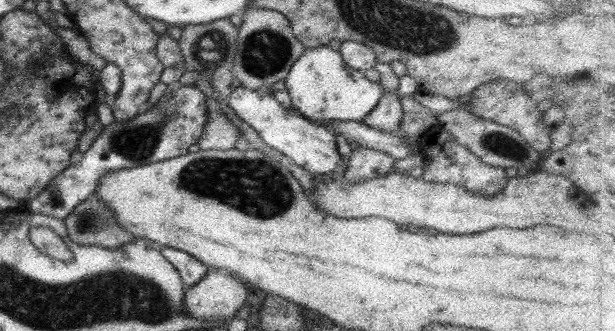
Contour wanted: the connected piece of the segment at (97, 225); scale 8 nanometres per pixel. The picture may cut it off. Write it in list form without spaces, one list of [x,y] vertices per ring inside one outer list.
[[[90,194],[65,219],[67,238],[80,245],[102,246],[114,249],[122,244],[137,240],[134,234],[127,232],[117,223],[111,207],[96,195]]]

